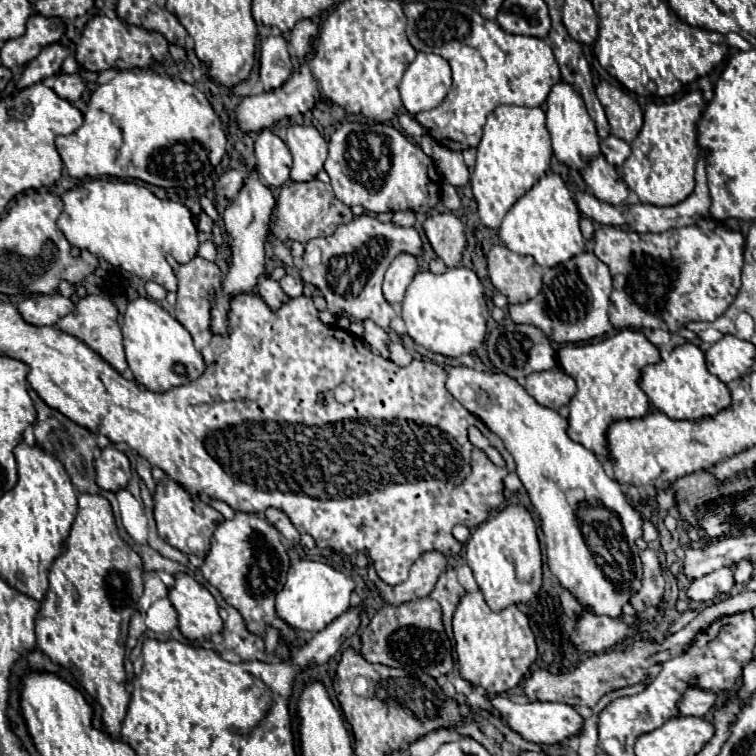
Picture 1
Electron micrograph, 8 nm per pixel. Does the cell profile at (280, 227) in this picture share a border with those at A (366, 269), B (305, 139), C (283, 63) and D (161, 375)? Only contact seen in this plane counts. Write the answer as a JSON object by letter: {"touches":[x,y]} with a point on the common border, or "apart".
{"A":{"touches":[330,233]},"B":{"touches":[302,181]},"C":"apart","D":"apart"}

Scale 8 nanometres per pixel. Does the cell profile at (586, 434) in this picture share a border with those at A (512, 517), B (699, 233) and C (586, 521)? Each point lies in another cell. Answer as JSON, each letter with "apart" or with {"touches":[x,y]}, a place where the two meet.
{"A":"apart","B":{"touches":[630,328]},"C":{"touches":[581,443]}}

